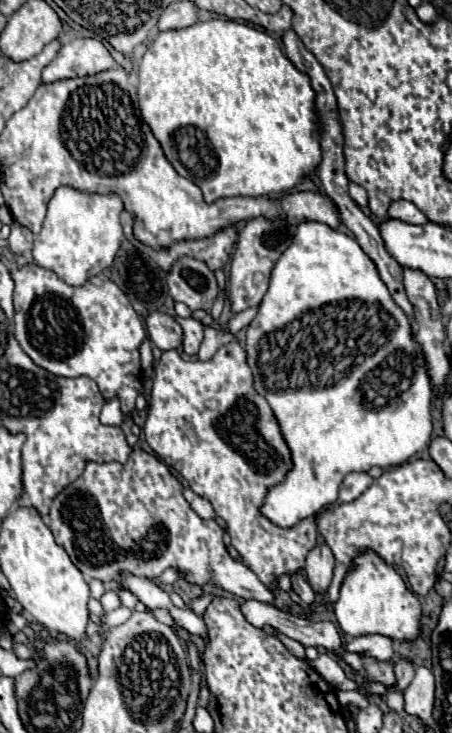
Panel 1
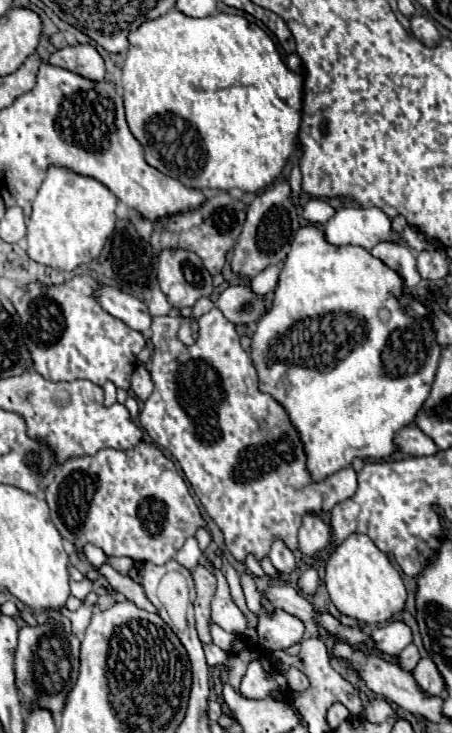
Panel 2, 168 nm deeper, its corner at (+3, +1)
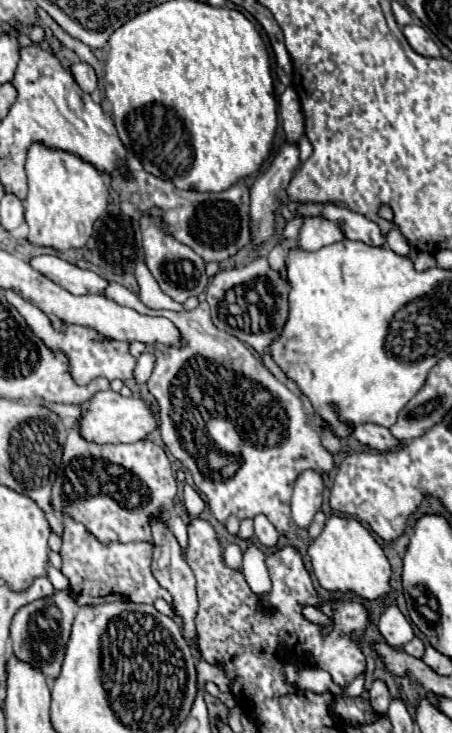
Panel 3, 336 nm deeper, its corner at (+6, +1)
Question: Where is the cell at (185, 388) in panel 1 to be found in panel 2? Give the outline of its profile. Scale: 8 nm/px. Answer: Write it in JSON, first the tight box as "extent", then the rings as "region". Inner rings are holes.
{"extent":[139,309,357,563],"region":[[[211,309],[197,319],[199,339],[191,347],[185,347],[177,339],[181,321],[181,317],[153,317],[151,343],[155,351],[149,363],[149,373],[155,389],[139,415],[141,427],[153,443],[169,449],[179,461],[201,505],[221,529],[225,547],[231,551],[235,561],[245,563],[251,553],[261,563],[277,539],[295,551],[303,515],[327,513],[337,503],[353,497],[357,491],[357,473],[353,469],[341,469],[339,473],[327,477],[327,481],[313,483],[305,469],[305,453],[299,433],[291,425],[285,409],[271,395],[259,391],[253,361],[239,345],[235,325],[227,321],[219,309]]]}

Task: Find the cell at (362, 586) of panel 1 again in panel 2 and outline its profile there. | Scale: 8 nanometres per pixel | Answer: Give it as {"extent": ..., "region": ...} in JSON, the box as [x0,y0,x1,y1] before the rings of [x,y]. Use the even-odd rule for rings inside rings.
{"extent":[325,533,407,625],"region":[[[359,533],[345,539],[333,553],[325,573],[325,587],[339,613],[367,625],[381,625],[391,621],[395,615],[403,613],[407,603],[407,591],[397,569],[367,535]]]}

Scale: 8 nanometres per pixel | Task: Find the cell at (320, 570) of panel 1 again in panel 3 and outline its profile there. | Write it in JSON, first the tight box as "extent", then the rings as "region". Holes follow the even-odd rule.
{"extent":[292,469,324,527],"region":[[[306,469],[296,477],[294,495],[292,495],[292,519],[298,527],[310,527],[314,513],[322,505],[324,481],[322,473]]]}

